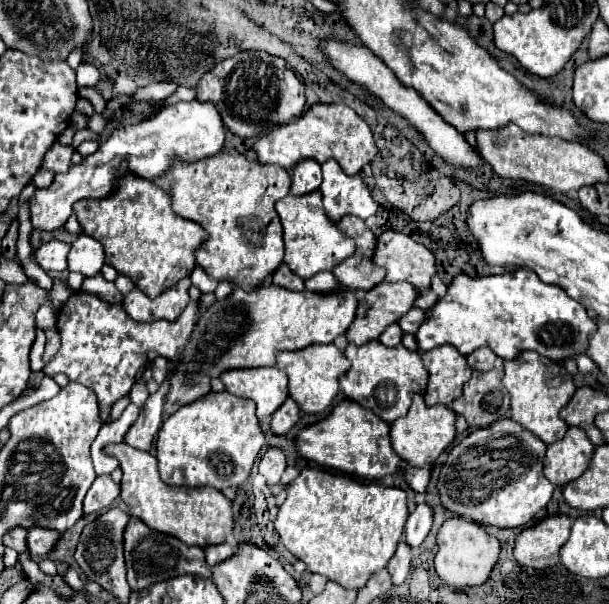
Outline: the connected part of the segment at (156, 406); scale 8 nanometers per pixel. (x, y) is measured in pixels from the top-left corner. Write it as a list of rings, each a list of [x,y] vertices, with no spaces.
[[[164,380],[160,390],[156,394],[148,396],[138,420],[130,426],[130,430],[124,436],[126,444],[142,451],[151,450],[154,436],[162,424],[162,408],[164,408],[164,398],[168,394],[168,388],[170,388],[170,384],[168,384],[168,380]]]

